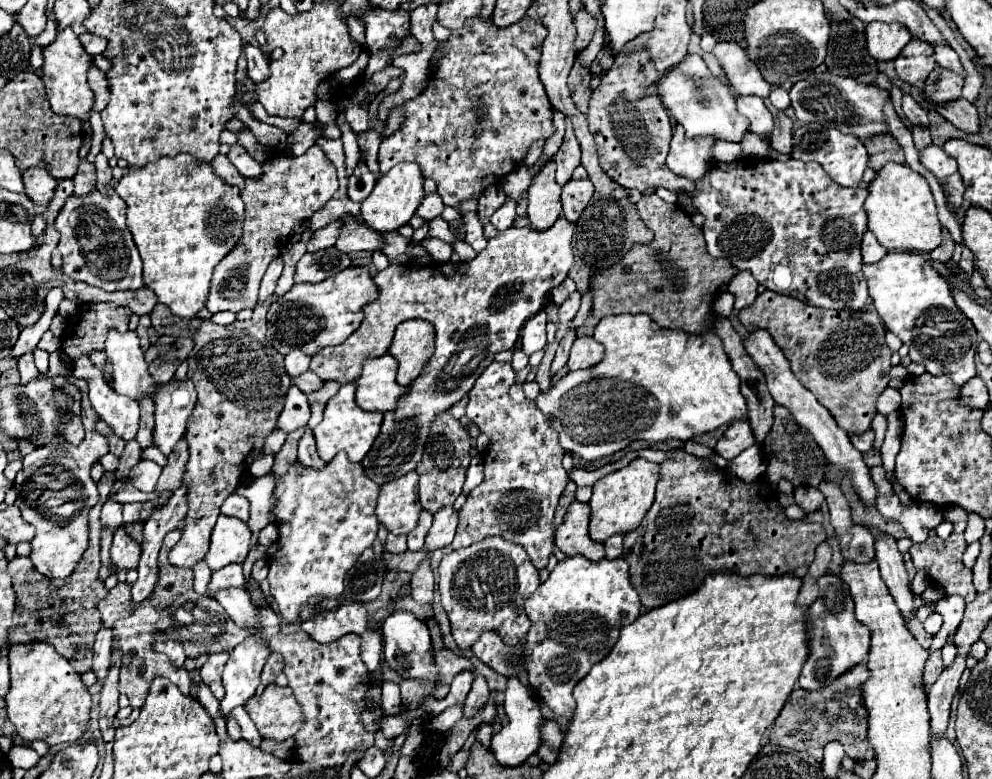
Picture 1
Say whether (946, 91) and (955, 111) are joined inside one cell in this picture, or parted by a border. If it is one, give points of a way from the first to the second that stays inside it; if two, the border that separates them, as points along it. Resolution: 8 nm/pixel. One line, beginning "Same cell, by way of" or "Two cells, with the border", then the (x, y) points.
Two cells, with the border (931, 103), (936, 103), (937, 105), (947, 105), (948, 102), (956, 101), (958, 98), (962, 97)

